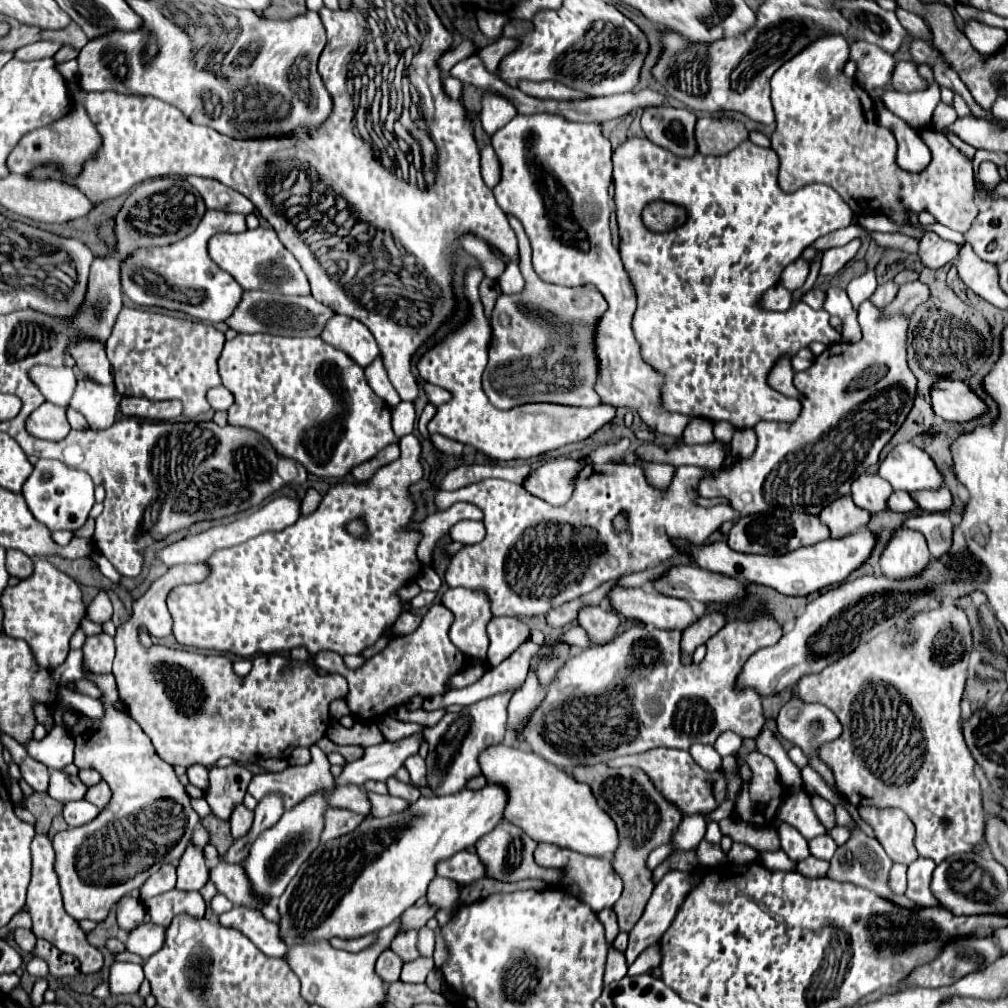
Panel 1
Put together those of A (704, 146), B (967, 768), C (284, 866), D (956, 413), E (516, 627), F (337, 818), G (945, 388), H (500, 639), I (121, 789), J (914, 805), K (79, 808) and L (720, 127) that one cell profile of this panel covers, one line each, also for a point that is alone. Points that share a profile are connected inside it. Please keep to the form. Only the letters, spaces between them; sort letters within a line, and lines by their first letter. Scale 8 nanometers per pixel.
A L
B J
C
D G
E H
F
I
K

